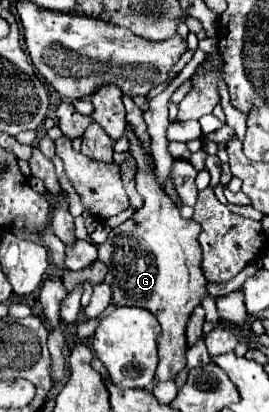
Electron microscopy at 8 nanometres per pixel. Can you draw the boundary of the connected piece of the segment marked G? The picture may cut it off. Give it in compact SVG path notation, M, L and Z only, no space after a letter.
M127 128L131 154L135 156L141 172L137 174L137 192L143 196L145 204L133 218L113 228L103 244L97 246L99 260L109 268L105 282L111 284L113 302L117 306L141 306L147 308L159 322L161 334L157 338L159 366L155 382L173 380L179 370L187 366L185 362L185 324L189 312L207 296L205 276L199 266L201 246L197 244L199 224L195 220L185 220L165 192L157 186L155 172L149 170L149 156L141 148L137 136Z

